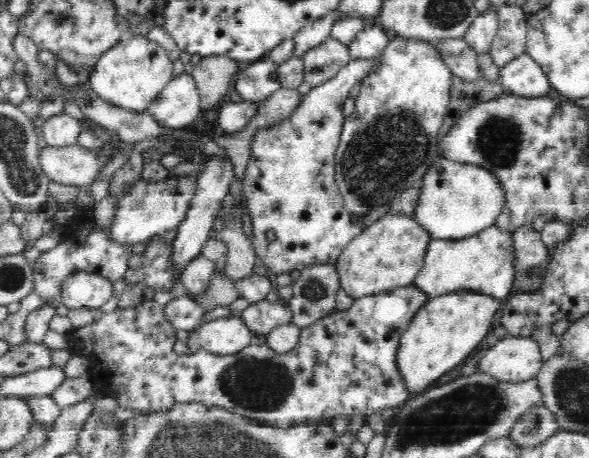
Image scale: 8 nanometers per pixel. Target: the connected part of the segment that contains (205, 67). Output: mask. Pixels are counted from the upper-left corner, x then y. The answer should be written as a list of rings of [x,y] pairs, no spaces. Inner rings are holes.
[[[225,56],[202,58],[194,65],[191,77],[195,80],[200,93],[203,109],[210,109],[224,101],[228,87],[233,85],[238,73],[238,62]]]

